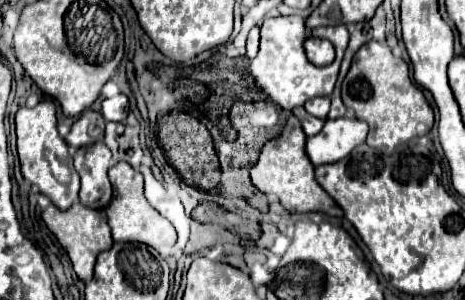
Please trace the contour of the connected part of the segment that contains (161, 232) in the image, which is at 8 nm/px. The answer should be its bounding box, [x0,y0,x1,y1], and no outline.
[105,162,177,248]

